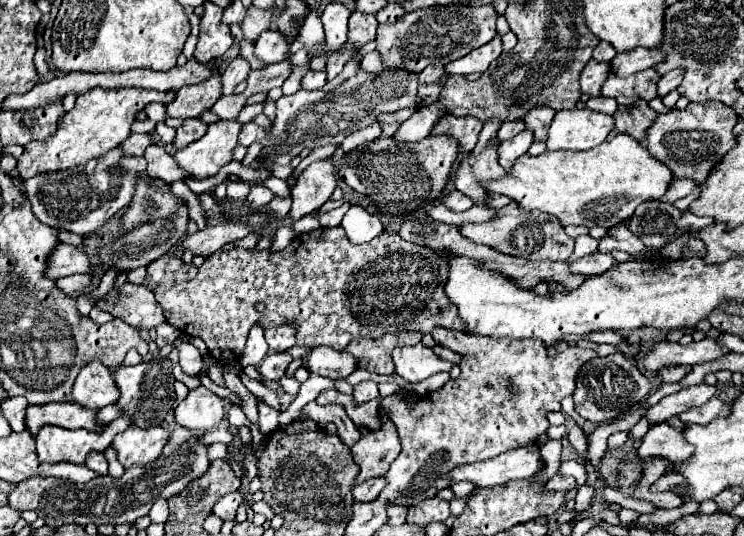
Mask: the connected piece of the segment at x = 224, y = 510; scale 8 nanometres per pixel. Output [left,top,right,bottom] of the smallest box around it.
[213,490,243,520]

